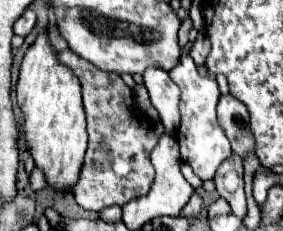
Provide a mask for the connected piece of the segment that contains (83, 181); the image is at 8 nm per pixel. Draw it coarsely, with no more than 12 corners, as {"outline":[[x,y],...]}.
{"outline":[[70,49],[90,143],[76,203],[148,195],[158,139],[118,75]]}

